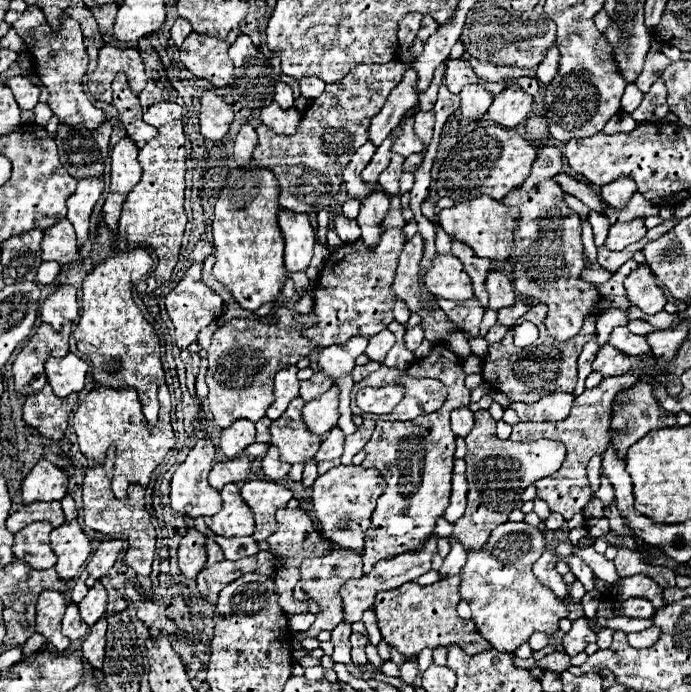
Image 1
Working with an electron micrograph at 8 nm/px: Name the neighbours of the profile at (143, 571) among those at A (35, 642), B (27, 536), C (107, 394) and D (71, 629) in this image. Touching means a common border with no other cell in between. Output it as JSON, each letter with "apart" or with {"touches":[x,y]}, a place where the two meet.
{"A":"apart","B":"apart","C":{"touches":[113,475]},"D":"apart"}

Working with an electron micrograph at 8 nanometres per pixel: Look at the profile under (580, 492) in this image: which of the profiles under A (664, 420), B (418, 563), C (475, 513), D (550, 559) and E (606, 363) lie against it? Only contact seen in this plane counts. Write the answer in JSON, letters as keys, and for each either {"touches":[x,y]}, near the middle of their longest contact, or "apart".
{"A":{"touches":[610,420]},"B":"apart","C":{"touches":[560,465]},"D":"apart","E":{"touches":[621,374]}}

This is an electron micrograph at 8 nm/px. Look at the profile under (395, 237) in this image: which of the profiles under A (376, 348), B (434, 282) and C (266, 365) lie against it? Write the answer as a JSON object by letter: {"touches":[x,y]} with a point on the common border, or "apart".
{"A":{"touches":[377,332]},"B":"apart","C":{"touches":[310,325]}}

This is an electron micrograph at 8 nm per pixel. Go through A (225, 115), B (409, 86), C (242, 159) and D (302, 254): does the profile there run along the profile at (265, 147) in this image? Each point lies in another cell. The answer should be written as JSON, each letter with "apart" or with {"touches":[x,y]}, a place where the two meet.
{"A":"apart","B":{"touches":[385,102]},"C":{"touches":[255,146]},"D":{"touches":[294,211]}}

